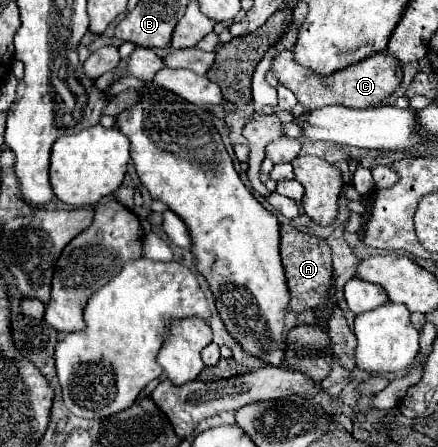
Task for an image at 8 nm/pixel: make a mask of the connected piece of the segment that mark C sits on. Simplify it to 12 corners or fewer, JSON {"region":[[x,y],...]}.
{"region":[[293,51],[271,73],[307,111],[377,107],[403,81],[389,53],[329,77],[299,67]]}

